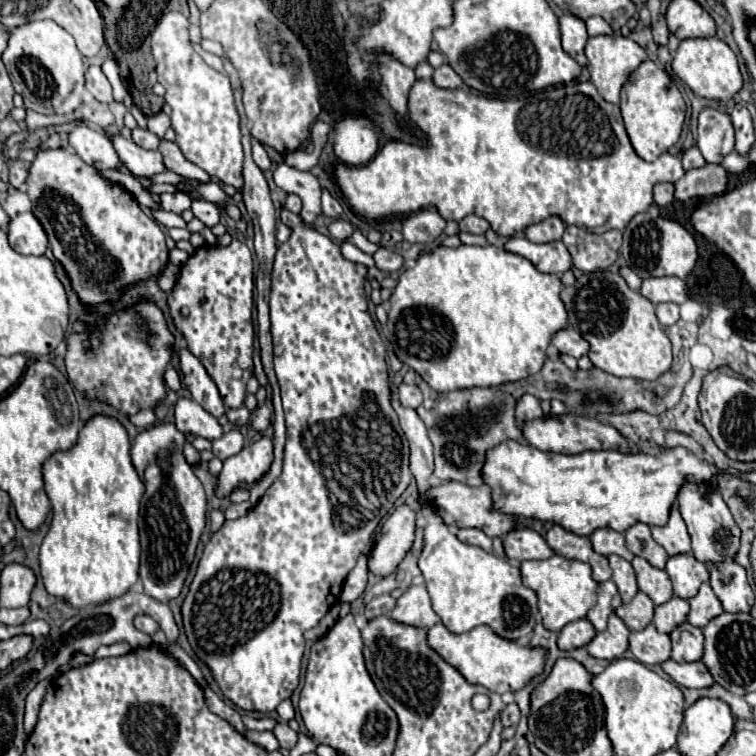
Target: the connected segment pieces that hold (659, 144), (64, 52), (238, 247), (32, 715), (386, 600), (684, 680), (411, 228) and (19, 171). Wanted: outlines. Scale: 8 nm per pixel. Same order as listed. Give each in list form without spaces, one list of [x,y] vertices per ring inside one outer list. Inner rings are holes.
[[[651,59],[643,61],[637,71],[631,73],[621,89],[621,115],[631,139],[633,149],[645,161],[657,159],[661,153],[669,151],[681,135],[685,121],[685,101],[673,83],[673,79]]]
[[[27,21],[15,27],[9,35],[9,45],[3,53],[3,63],[11,77],[15,93],[25,101],[27,109],[37,113],[71,113],[83,103],[85,67],[75,39],[55,21]]]
[[[233,239],[231,245],[227,245],[227,247],[219,247],[219,245],[199,247],[189,257],[189,261],[181,267],[179,279],[177,279],[173,291],[167,297],[169,313],[171,313],[171,319],[173,319],[175,327],[183,333],[189,351],[201,359],[201,363],[207,369],[209,377],[217,383],[225,405],[231,407],[231,409],[237,409],[237,407],[243,405],[245,385],[247,385],[247,379],[253,375],[253,359],[251,357],[253,357],[255,329],[253,329],[253,323],[251,323],[251,313],[253,313],[254,307],[254,290],[255,282],[251,251],[245,243],[241,243],[239,239]],[[181,307],[189,307],[191,313],[189,313],[187,319],[183,319],[179,315]]]
[[[37,683],[31,693],[25,697],[25,731],[31,733],[35,723],[37,723],[37,715],[39,715],[39,707],[45,695],[45,683]]]
[[[379,595],[379,597],[373,597],[367,607],[365,607],[365,617],[367,619],[373,619],[373,617],[379,617],[379,615],[387,615],[391,613],[391,609],[395,607],[395,599],[391,595]]]
[[[667,659],[665,663],[661,663],[661,669],[679,685],[683,687],[709,687],[713,685],[713,677],[711,673],[705,669],[705,665],[701,661],[693,661],[693,663],[677,663],[673,659]]]
[[[419,209],[403,219],[403,237],[409,243],[431,243],[445,229],[441,215],[435,209]]]
[[[11,163],[11,169],[9,169],[9,183],[13,187],[25,187],[25,177],[27,177],[27,169],[21,165],[21,163]]]

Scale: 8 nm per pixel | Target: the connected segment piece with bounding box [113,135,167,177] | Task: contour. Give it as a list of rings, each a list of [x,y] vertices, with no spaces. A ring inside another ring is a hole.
[[[115,137],[113,147],[121,157],[121,163],[135,177],[153,177],[157,173],[165,173],[167,167],[163,163],[163,155],[159,151],[147,151],[125,137]]]

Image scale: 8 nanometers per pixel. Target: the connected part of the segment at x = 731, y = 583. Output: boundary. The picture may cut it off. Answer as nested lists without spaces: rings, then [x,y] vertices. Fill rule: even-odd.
[[[719,561],[719,565],[707,565],[711,575],[711,587],[723,609],[729,613],[749,613],[755,601],[755,595],[749,587],[745,569],[731,561]]]

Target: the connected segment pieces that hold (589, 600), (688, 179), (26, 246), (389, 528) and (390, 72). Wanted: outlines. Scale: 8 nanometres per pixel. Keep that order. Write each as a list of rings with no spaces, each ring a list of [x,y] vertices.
[[[553,555],[543,561],[523,561],[519,569],[523,585],[533,589],[537,595],[539,601],[537,605],[543,615],[543,625],[551,631],[561,631],[567,623],[585,617],[587,611],[595,605],[597,583],[593,581],[591,567],[587,563]]]
[[[705,165],[687,171],[675,183],[675,199],[687,201],[691,197],[709,199],[713,195],[723,195],[727,191],[729,173],[721,165]]]
[[[19,213],[7,225],[9,245],[21,255],[43,255],[47,251],[47,235],[33,213]]]
[[[401,505],[375,533],[375,545],[369,555],[369,571],[377,577],[391,575],[399,561],[407,555],[415,539],[415,519],[417,513]]]
[[[383,55],[383,57],[379,57],[379,73],[381,73],[383,85],[387,89],[387,101],[389,101],[391,109],[405,115],[407,113],[407,97],[409,97],[411,85],[415,83],[413,69]]]

